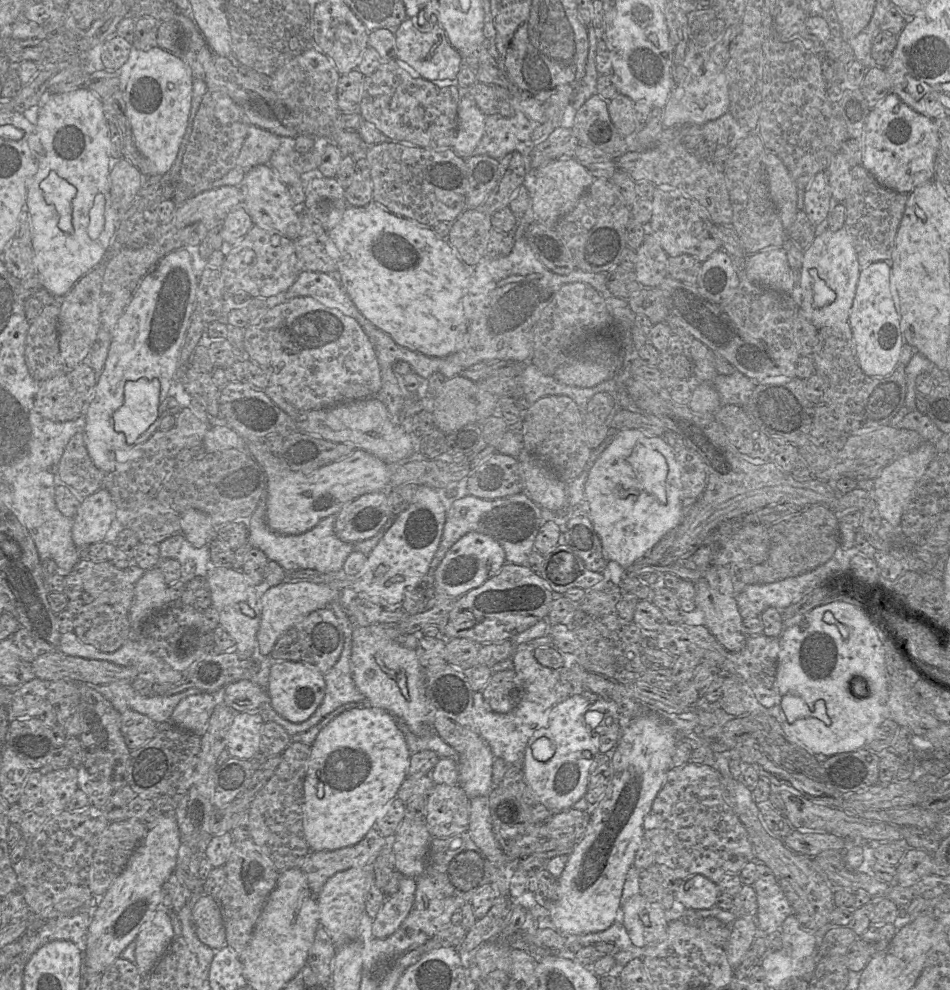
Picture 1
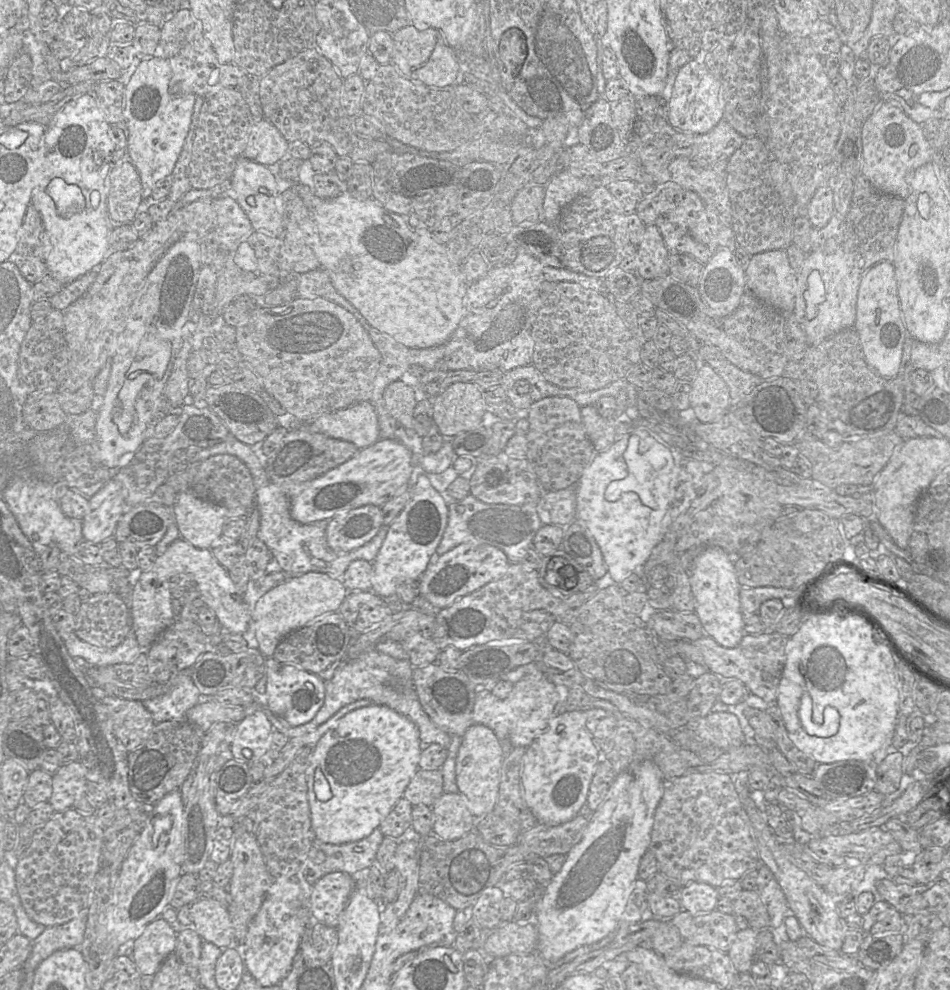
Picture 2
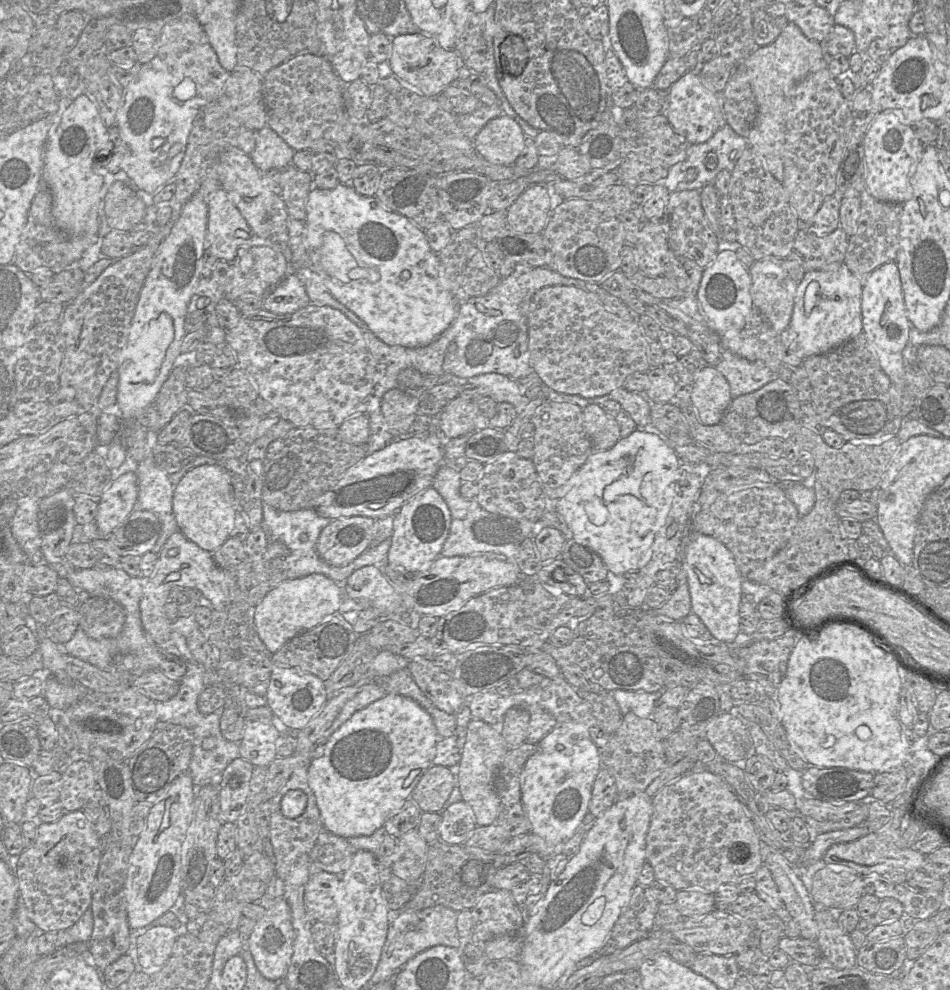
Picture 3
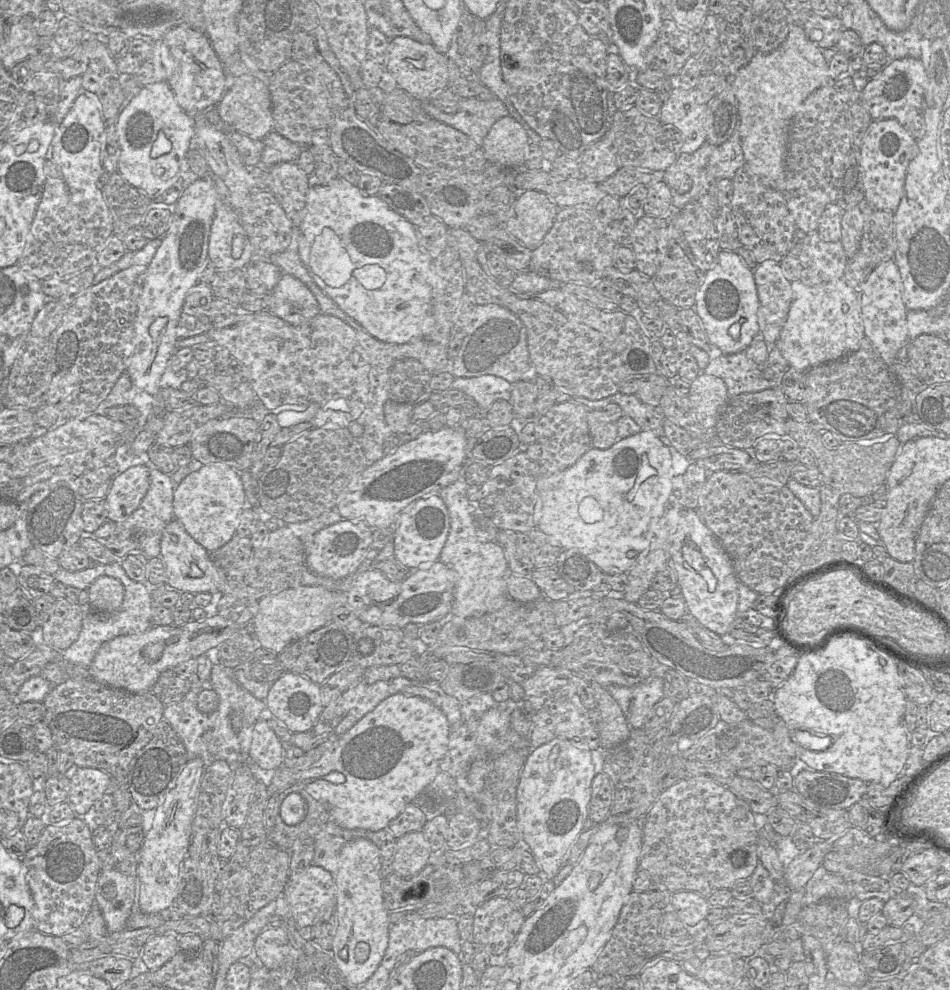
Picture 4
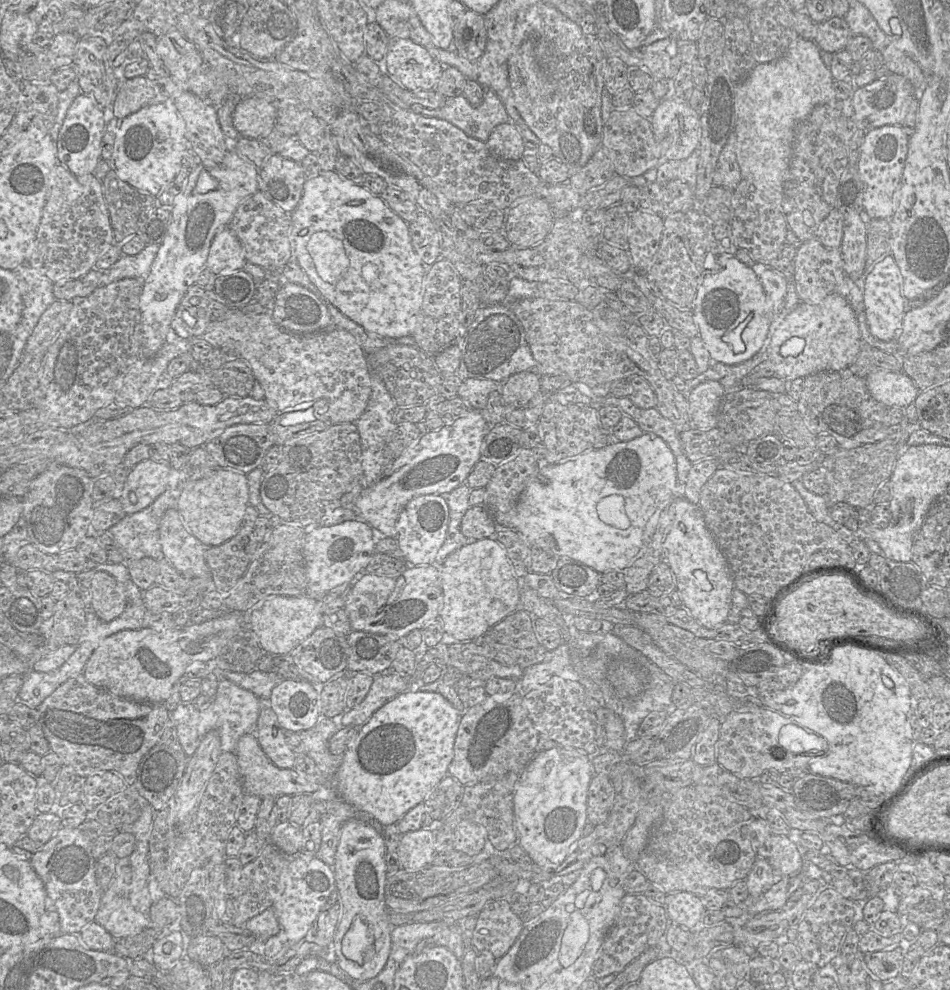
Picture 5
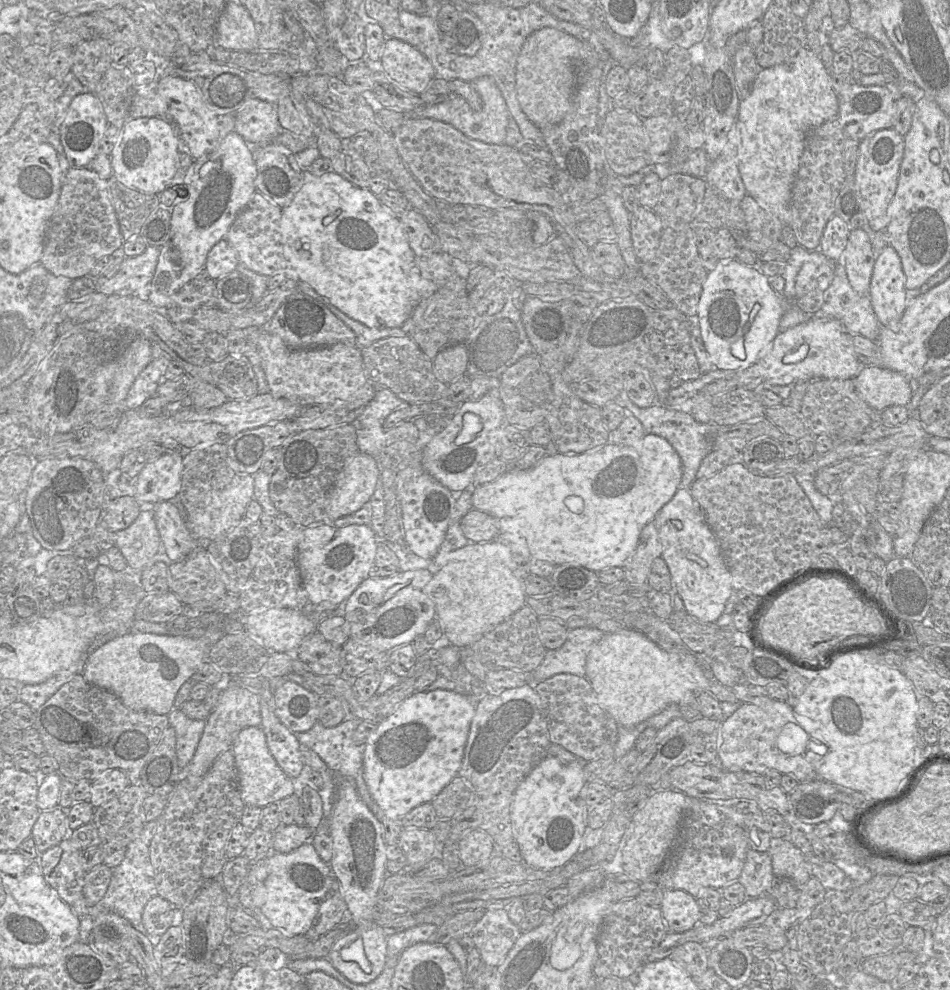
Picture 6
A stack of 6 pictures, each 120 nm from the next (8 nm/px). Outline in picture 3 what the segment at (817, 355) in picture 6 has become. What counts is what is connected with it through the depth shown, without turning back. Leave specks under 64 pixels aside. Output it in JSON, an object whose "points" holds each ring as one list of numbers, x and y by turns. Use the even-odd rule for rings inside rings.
{"points":[[843,263,837,268,808,271,798,284,789,328,797,335,799,348,806,357,826,353,863,333,862,284]]}

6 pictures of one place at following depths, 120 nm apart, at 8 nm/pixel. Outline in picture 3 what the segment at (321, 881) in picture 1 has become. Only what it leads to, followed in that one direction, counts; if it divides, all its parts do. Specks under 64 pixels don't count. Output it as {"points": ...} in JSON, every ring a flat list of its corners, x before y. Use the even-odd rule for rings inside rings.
{"points":[[381,827,373,834,374,836,341,837,322,829,309,853,310,875,321,871,342,875,359,850,369,851,376,857,386,832]]}

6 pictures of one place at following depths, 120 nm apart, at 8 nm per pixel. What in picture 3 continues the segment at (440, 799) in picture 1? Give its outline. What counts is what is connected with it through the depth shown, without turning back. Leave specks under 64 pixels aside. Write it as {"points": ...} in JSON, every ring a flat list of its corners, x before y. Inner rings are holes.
{"points":[[463,800,444,808,439,825,439,839,447,844,464,844,477,827,471,807]]}

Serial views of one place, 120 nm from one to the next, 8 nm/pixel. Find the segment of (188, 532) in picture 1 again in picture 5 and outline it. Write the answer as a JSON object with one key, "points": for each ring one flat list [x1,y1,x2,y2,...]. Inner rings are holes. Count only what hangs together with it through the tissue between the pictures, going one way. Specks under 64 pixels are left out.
{"points":[[218,468,182,490,177,511,190,533,205,547,211,547,221,545,237,534,248,505,246,475,232,469]]}

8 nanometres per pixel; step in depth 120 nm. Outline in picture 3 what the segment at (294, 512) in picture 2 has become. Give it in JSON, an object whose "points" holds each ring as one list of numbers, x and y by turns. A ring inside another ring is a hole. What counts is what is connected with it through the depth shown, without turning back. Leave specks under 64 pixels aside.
{"points":[[401,435,383,449,366,455,350,467,340,480,319,499,316,511,331,520,341,517,366,516,374,520,395,514,414,495,432,485,433,479,444,464,444,450,441,436]]}

